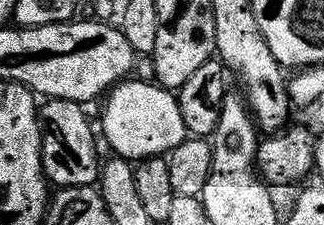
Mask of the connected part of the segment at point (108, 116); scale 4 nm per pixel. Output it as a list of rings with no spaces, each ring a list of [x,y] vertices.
[[[122,79],[112,86],[105,97],[100,118],[100,132],[110,144],[117,157],[129,162],[139,162],[145,158],[159,157],[170,152],[188,136],[184,128],[184,118],[180,113],[177,95],[156,82]]]

